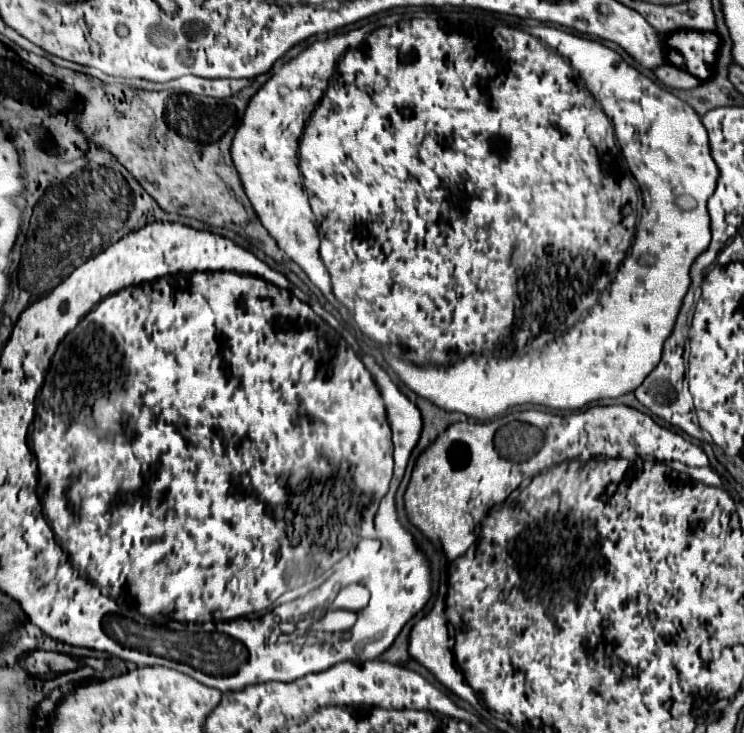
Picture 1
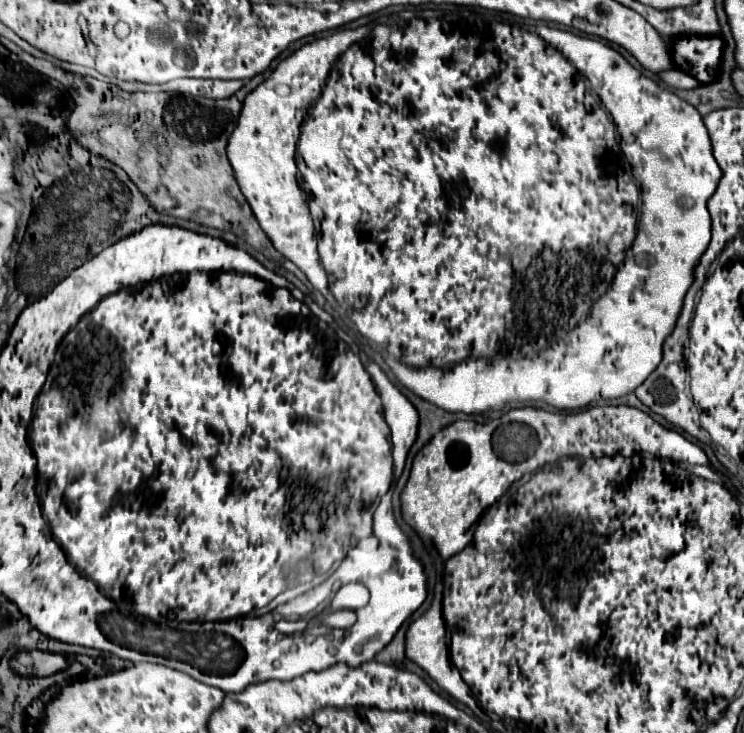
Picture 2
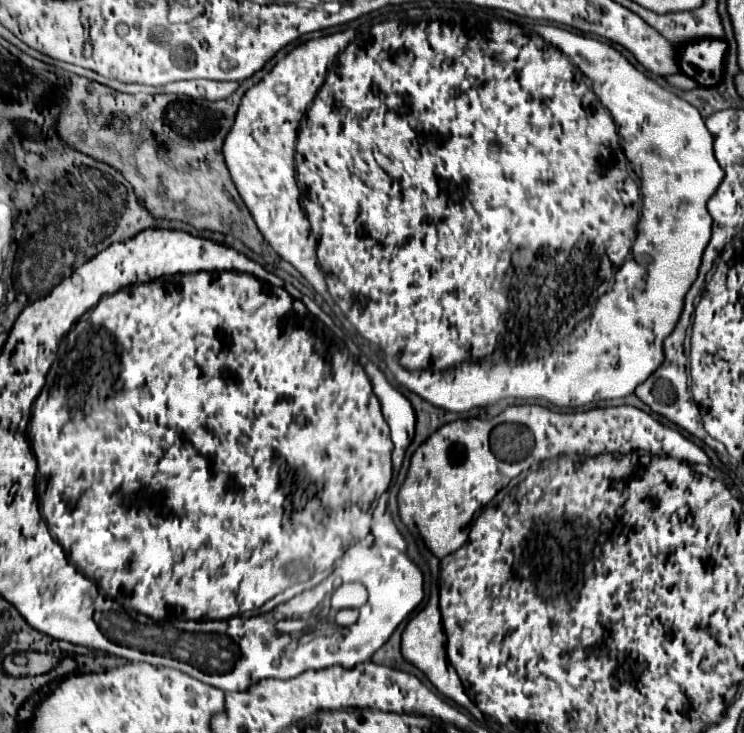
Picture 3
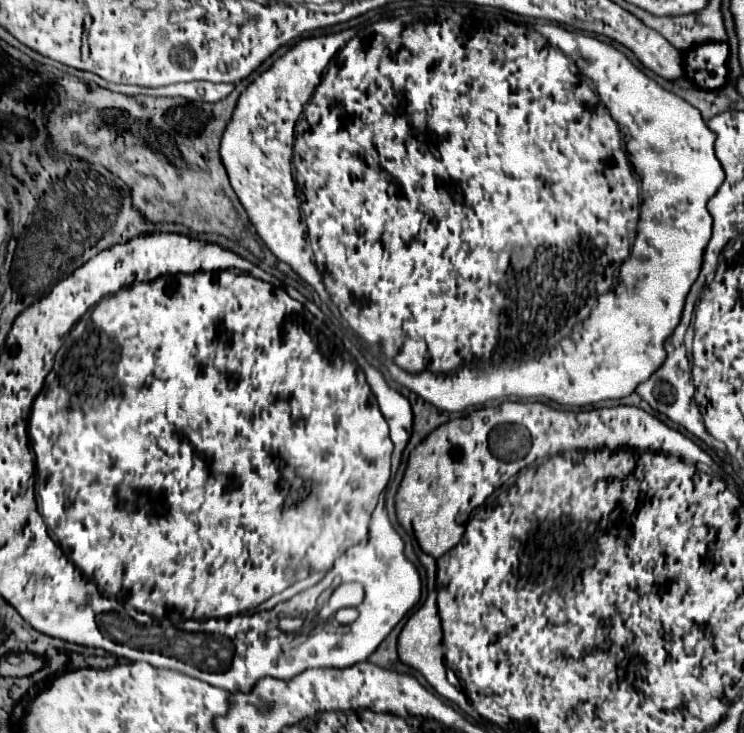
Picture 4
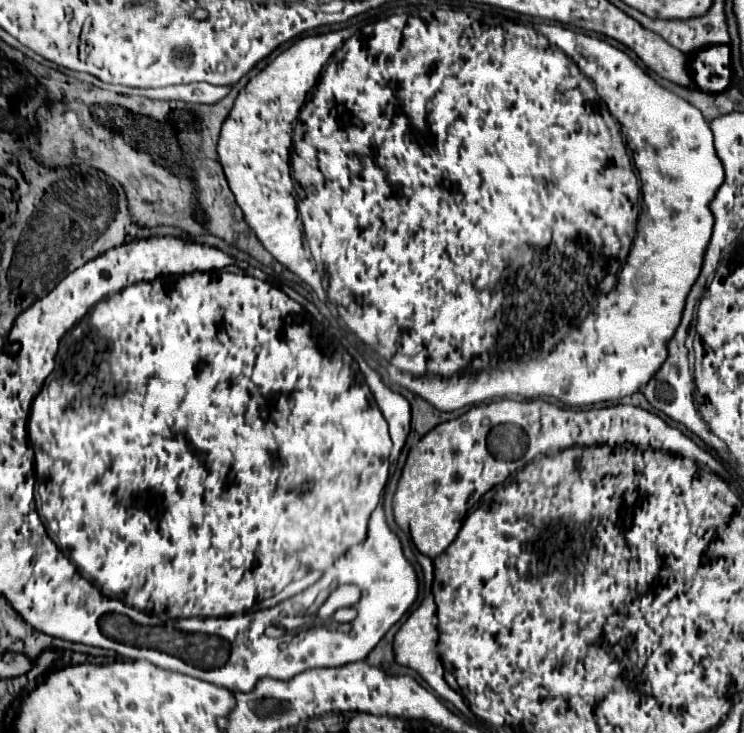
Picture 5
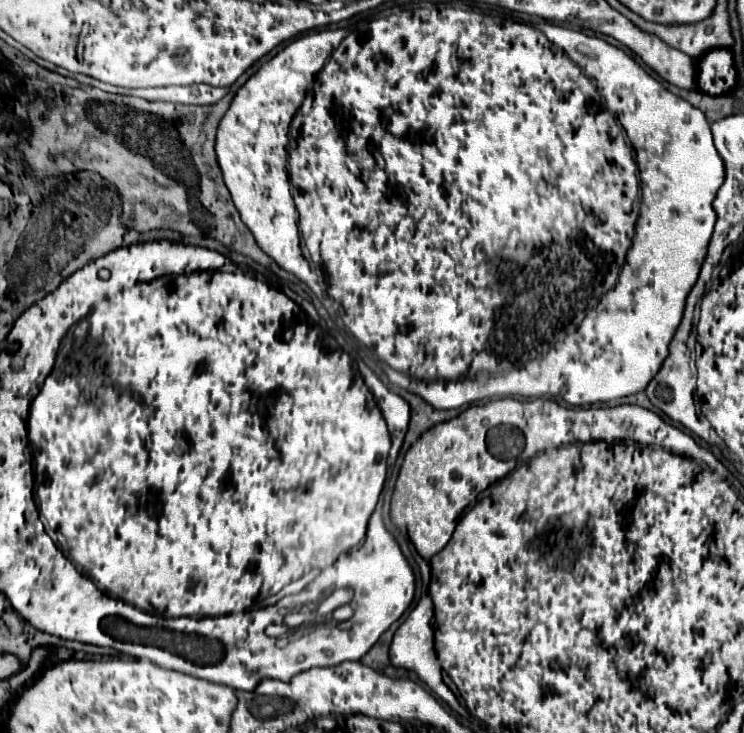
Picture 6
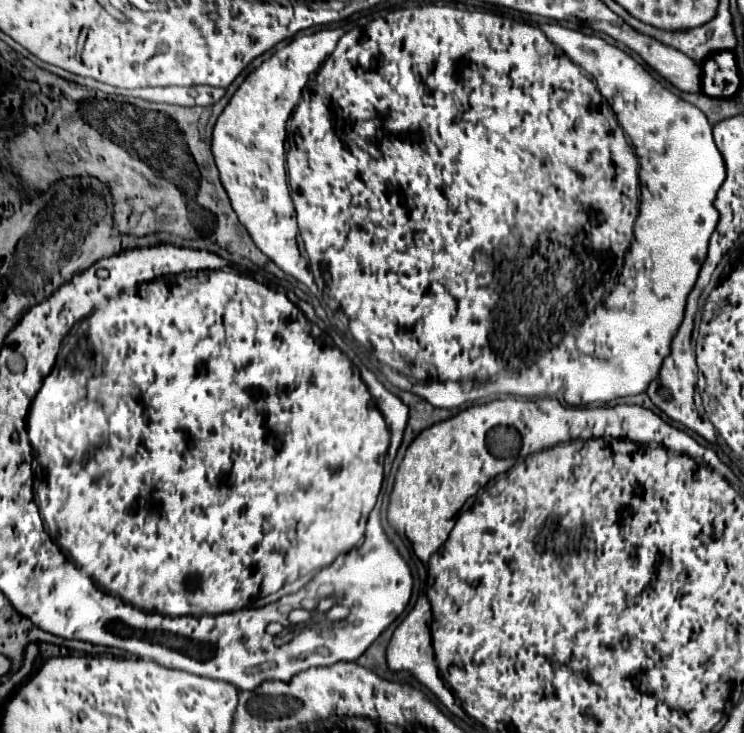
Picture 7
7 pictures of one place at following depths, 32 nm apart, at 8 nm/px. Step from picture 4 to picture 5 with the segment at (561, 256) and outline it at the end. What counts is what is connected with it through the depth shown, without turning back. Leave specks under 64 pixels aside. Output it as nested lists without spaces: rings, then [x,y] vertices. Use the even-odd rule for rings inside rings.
[[[452,8],[452,10],[442,10],[442,12],[428,12],[428,10],[422,10],[422,12],[418,12],[418,14],[400,14],[400,16],[390,16],[390,18],[384,18],[384,20],[378,20],[378,22],[374,22],[374,24],[370,24],[368,28],[366,28],[366,32],[356,32],[355,27],[344,28],[342,30],[336,30],[336,32],[324,32],[324,34],[314,34],[314,36],[304,36],[304,38],[298,38],[290,48],[286,48],[284,52],[280,52],[274,60],[270,60],[254,78],[250,78],[250,82],[244,86],[244,90],[240,90],[238,92],[238,96],[236,96],[236,100],[234,100],[234,106],[232,106],[232,112],[228,112],[228,120],[224,120],[224,124],[222,124],[222,128],[220,128],[220,140],[218,140],[218,158],[220,158],[220,164],[222,164],[222,168],[224,168],[224,176],[226,176],[226,180],[228,180],[228,186],[230,186],[230,190],[232,190],[232,194],[234,194],[234,198],[236,198],[236,204],[242,208],[242,212],[244,212],[244,220],[246,220],[246,224],[254,230],[254,234],[256,234],[256,238],[260,240],[260,244],[282,264],[282,266],[286,266],[290,272],[294,272],[296,276],[300,276],[316,294],[318,294],[318,298],[322,300],[322,302],[326,302],[326,298],[330,298],[334,304],[340,304],[340,306],[344,306],[346,308],[346,324],[348,324],[348,328],[364,342],[364,344],[368,344],[368,346],[374,346],[376,350],[378,350],[378,354],[382,356],[382,358],[386,358],[386,360],[390,360],[390,364],[394,364],[396,368],[400,368],[400,370],[412,370],[412,372],[408,372],[408,374],[412,374],[412,376],[408,376],[406,372],[400,372],[400,370],[396,370],[396,368],[392,368],[388,374],[390,374],[390,380],[392,382],[396,382],[396,384],[400,384],[400,386],[404,386],[404,388],[408,388],[410,392],[414,392],[414,394],[418,394],[418,396],[422,396],[426,402],[430,402],[434,408],[438,408],[438,410],[446,410],[446,412],[450,412],[450,410],[460,410],[460,408],[464,408],[464,406],[470,406],[470,404],[480,404],[480,402],[486,402],[486,398],[488,400],[494,400],[494,398],[502,398],[502,396],[506,396],[506,398],[510,398],[510,396],[522,396],[522,398],[558,398],[560,402],[564,402],[564,404],[568,404],[568,406],[576,406],[576,408],[580,408],[580,406],[590,406],[590,404],[598,404],[598,402],[608,402],[608,400],[618,400],[618,398],[624,398],[624,396],[630,396],[630,394],[634,394],[634,392],[638,392],[654,374],[656,374],[656,370],[662,366],[662,362],[666,360],[666,356],[668,356],[668,350],[666,350],[666,344],[668,344],[668,340],[674,336],[674,330],[678,328],[678,324],[680,324],[680,318],[682,318],[682,310],[684,310],[684,302],[686,302],[686,296],[688,296],[688,292],[690,292],[690,288],[692,288],[692,284],[696,282],[696,278],[698,278],[698,274],[700,274],[700,266],[702,266],[702,260],[704,260],[704,252],[706,252],[706,246],[708,246],[708,242],[710,242],[710,236],[712,236],[712,226],[714,226],[714,216],[712,216],[712,210],[710,210],[710,202],[712,202],[712,198],[716,196],[716,192],[718,192],[718,188],[720,188],[720,184],[724,182],[724,168],[722,168],[722,164],[720,164],[720,158],[716,156],[716,150],[714,150],[714,138],[712,138],[712,132],[710,132],[710,126],[708,126],[708,122],[704,120],[704,116],[700,116],[700,110],[698,108],[694,108],[692,104],[688,104],[684,98],[680,98],[680,96],[676,96],[676,94],[672,94],[670,90],[666,90],[664,86],[660,86],[654,78],[650,78],[632,58],[628,58],[622,50],[618,50],[618,48],[614,48],[614,46],[610,46],[608,42],[604,42],[604,40],[600,40],[600,38],[594,38],[594,36],[586,36],[586,34],[582,34],[582,32],[574,32],[574,30],[568,30],[568,28],[562,28],[562,26],[556,26],[556,24],[538,24],[536,26],[538,30],[534,30],[532,26],[528,26],[528,24],[518,24],[518,22],[512,22],[512,20],[508,20],[508,18],[502,18],[502,16],[490,16],[490,14],[486,14],[486,12],[482,12],[482,10],[478,10],[478,8],[474,8],[474,10],[456,10],[456,8]],[[352,34],[352,36],[350,36]],[[350,36],[350,38],[348,38]],[[348,38],[348,40],[346,40]],[[548,40],[550,40],[550,44],[548,44]],[[340,44],[342,44],[342,48],[340,48]],[[554,44],[554,46],[552,46]],[[558,46],[558,48],[556,48]],[[336,48],[340,48],[340,50],[336,50]],[[336,50],[336,52],[334,52]],[[334,52],[334,54],[332,54]],[[564,52],[566,54],[564,54]],[[332,56],[332,60],[328,60]],[[570,58],[576,62],[572,62]],[[328,62],[328,64],[326,64]],[[326,64],[326,66],[324,66]],[[322,68],[324,68],[324,72],[322,72]],[[322,72],[322,74],[320,74]],[[582,72],[596,84],[596,88],[594,88],[594,84],[582,74]],[[318,76],[320,76],[320,80],[318,80]],[[318,80],[318,82],[316,82]],[[314,84],[316,84],[316,88],[314,88]],[[312,90],[312,92],[310,92]],[[598,90],[598,92],[596,92]],[[310,92],[310,94],[308,94]],[[306,94],[308,94],[308,100],[306,100]],[[600,94],[600,96],[598,96]],[[602,98],[602,100],[600,100]],[[304,100],[306,100],[306,104],[304,104]],[[606,102],[606,104],[604,104]],[[304,106],[304,108],[302,108]],[[608,106],[608,108],[606,108]],[[302,108],[302,110],[300,110]],[[610,110],[610,112],[608,112]],[[298,112],[300,112],[300,116],[298,116]],[[298,118],[298,120],[296,120]],[[614,118],[622,124],[622,130],[624,130],[624,134],[626,134],[626,138],[628,138],[628,146],[630,146],[630,150],[634,152],[634,164],[636,164],[636,168],[638,168],[638,174],[640,174],[640,180],[642,180],[642,212],[640,212],[640,186],[638,186],[638,178],[636,178],[636,168],[634,168],[634,164],[632,164],[632,154],[630,154],[630,150],[628,150],[628,146],[624,144],[624,138],[622,138],[622,132],[620,132],[620,124],[614,120]],[[296,120],[296,122],[294,122]],[[292,124],[294,124],[294,130],[292,130]],[[290,132],[292,132],[292,138],[290,138]],[[290,146],[292,146],[292,154],[290,154]],[[672,146],[674,146],[674,152],[672,152]],[[290,170],[292,170],[292,176],[290,176]],[[292,180],[294,180],[294,184],[292,184]],[[292,186],[294,186],[294,196],[298,196],[296,200],[294,200],[294,196],[292,196]],[[358,202],[358,204],[356,204]],[[296,204],[298,204],[298,208],[296,208]],[[298,212],[300,212],[300,218],[298,218]],[[638,214],[640,214],[640,218],[638,218]],[[300,220],[302,220],[302,224],[300,224]],[[638,220],[638,230],[636,230],[636,234],[634,234],[634,228],[636,228],[636,222]],[[384,222],[384,224],[382,224]],[[302,226],[304,226],[304,238],[306,238],[306,242],[308,242],[308,246],[310,246],[310,252],[312,252],[312,258],[314,258],[314,264],[316,264],[316,272],[320,274],[316,274],[314,272],[314,266],[312,266],[312,260],[310,260],[310,254],[308,254],[308,250],[304,248],[304,242],[302,242]],[[636,236],[636,238],[634,238]],[[588,238],[588,240],[586,240]],[[632,240],[634,240],[634,244],[632,244]],[[632,246],[632,248],[630,248]],[[628,250],[630,250],[630,254],[628,254]],[[626,256],[628,256],[628,260],[626,260]],[[656,256],[668,256],[668,258],[656,258]],[[560,258],[560,260],[558,260]],[[626,262],[626,264],[624,264]],[[624,264],[624,266],[622,266]],[[622,268],[622,270],[620,270]],[[619,272],[619,274],[618,274]],[[618,274],[618,276],[616,276]],[[320,278],[322,278],[322,284],[324,284],[324,288],[322,288],[322,284],[320,284]],[[500,278],[500,280],[498,280]],[[616,280],[618,280],[616,284]],[[454,284],[454,286],[452,286]],[[600,288],[606,288],[606,290],[610,290],[610,288],[614,288],[612,292],[608,292],[608,294],[604,294],[604,296],[600,296],[598,298],[598,306],[596,306],[596,310],[592,310],[590,314],[588,314],[588,304],[592,304],[592,296],[596,296],[596,292],[600,292]],[[326,290],[326,292],[324,292]],[[328,294],[328,296],[326,296]],[[544,296],[544,298],[542,298]],[[586,318],[586,320],[584,320]],[[584,320],[584,322],[582,322]],[[582,322],[582,330],[574,330],[578,324]],[[570,330],[574,330],[572,334],[570,334]],[[570,334],[570,336],[568,336]],[[568,336],[568,338],[566,338]],[[452,340],[452,342],[450,342]],[[562,342],[562,344],[560,344]],[[450,344],[450,346],[448,346]],[[556,344],[560,344],[558,348],[554,348]],[[550,348],[554,348],[552,352],[550,352]],[[478,354],[490,354],[490,356],[496,356],[496,354],[506,354],[506,362],[502,364],[498,364],[498,368],[496,370],[492,370],[492,372],[480,372],[480,374],[458,374],[458,372],[466,372],[466,370],[476,370],[478,368],[478,362],[476,362],[476,358],[478,358]],[[456,374],[456,376],[454,376]],[[416,376],[436,376],[436,378],[416,378]],[[438,376],[446,376],[446,378],[438,378]],[[452,376],[452,378],[450,378]]]

